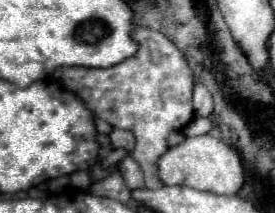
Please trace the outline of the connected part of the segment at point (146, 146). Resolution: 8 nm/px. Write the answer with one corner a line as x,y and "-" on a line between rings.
137,27
133,41
139,45
137,53
109,69
85,69
85,67
61,67
53,73
53,79
73,91
89,111
105,119
111,127
131,131
135,135
135,161
145,173
145,187
163,187
157,177
157,159
167,151
167,137
171,131
183,129
193,119
193,107
189,105
193,93
193,75
183,59
181,51
161,33

